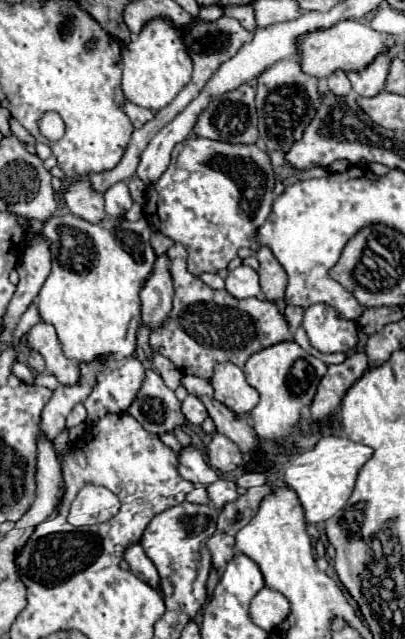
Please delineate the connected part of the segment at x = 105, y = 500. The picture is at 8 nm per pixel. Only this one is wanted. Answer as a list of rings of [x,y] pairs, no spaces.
[[[89,484],[71,504],[67,520],[76,528],[88,527],[111,520],[115,512],[119,512],[119,498],[103,486]]]

